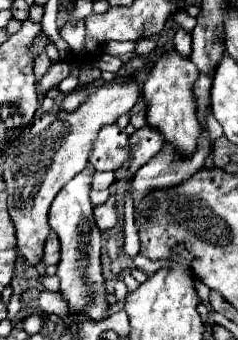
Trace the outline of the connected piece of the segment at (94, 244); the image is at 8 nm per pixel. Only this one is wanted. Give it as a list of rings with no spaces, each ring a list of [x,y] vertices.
[[[87,165],[77,177],[73,177],[55,197],[49,211],[49,225],[61,241],[61,261],[57,277],[61,279],[61,295],[71,303],[73,311],[79,311],[91,319],[103,319],[109,303],[105,301],[105,279],[101,275],[101,231],[93,219],[93,205],[89,191],[95,169]]]

